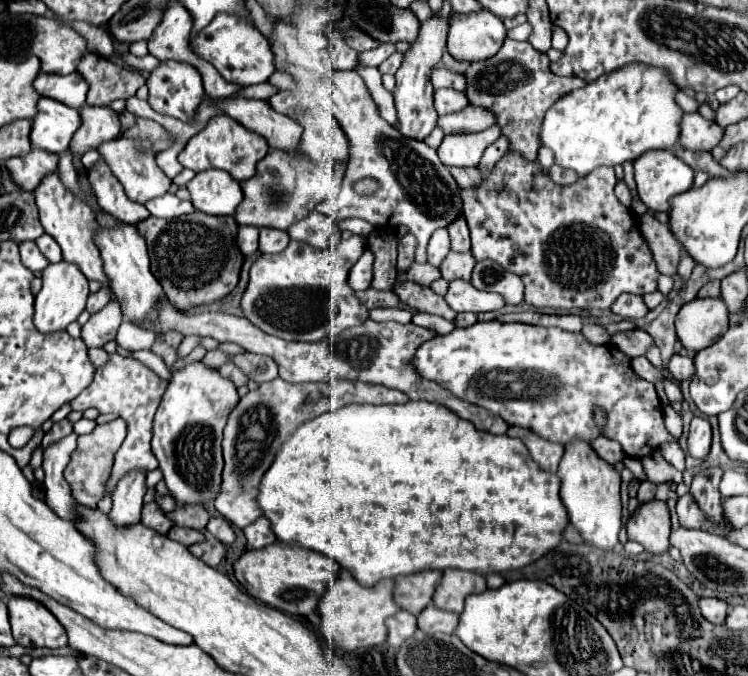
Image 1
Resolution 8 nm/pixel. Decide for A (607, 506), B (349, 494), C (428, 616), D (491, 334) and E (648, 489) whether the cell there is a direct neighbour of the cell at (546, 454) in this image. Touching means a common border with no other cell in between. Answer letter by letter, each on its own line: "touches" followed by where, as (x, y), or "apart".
A: touches (560, 460)
B: touches (528, 454)
C: apart
D: touches (538, 434)
E: apart

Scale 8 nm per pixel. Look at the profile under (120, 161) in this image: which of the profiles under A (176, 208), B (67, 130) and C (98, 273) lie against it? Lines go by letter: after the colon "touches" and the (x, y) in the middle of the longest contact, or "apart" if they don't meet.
A: touches (155, 197)
B: apart
C: apart

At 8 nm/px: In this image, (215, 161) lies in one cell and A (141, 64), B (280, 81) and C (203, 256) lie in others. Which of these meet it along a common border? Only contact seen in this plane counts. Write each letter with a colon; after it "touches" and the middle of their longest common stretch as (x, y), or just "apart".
A: apart
B: apart
C: apart

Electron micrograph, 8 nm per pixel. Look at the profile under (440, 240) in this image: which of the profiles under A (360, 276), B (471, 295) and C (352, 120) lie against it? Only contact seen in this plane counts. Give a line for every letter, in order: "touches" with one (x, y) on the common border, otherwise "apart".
A: apart
B: apart
C: touches (429, 239)

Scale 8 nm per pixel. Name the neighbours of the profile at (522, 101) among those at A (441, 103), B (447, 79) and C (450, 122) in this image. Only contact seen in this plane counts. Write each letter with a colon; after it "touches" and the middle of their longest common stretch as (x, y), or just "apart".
A: touches (466, 97)
B: touches (465, 82)
C: touches (485, 108)

